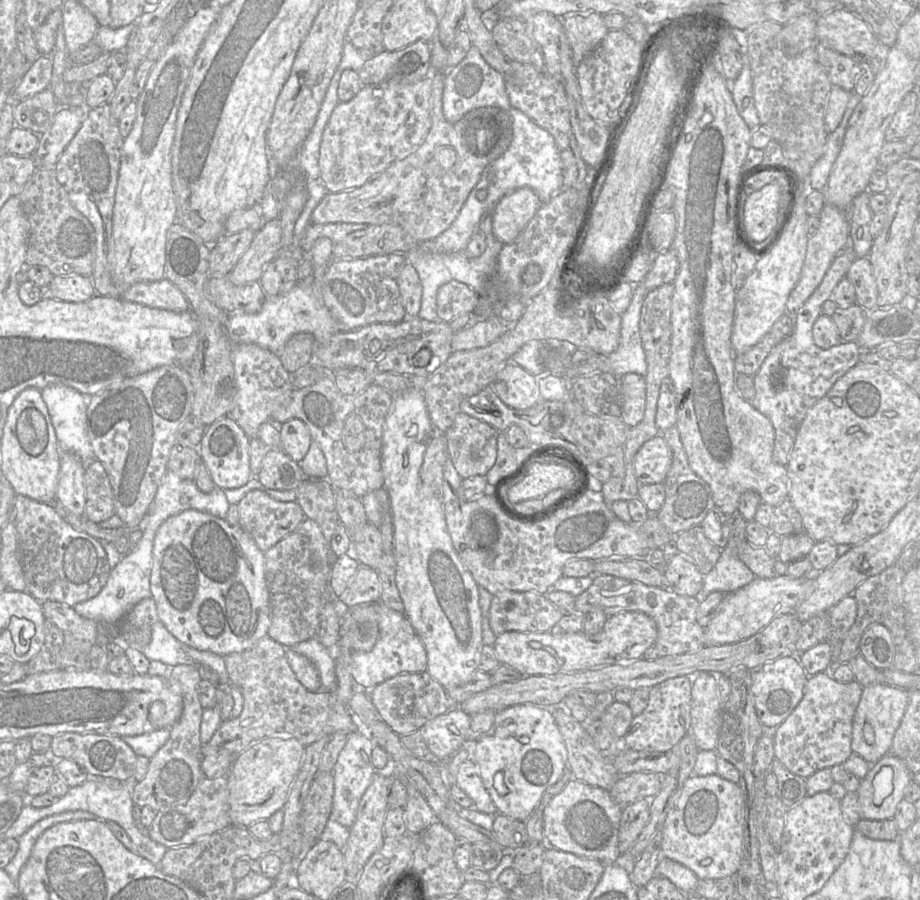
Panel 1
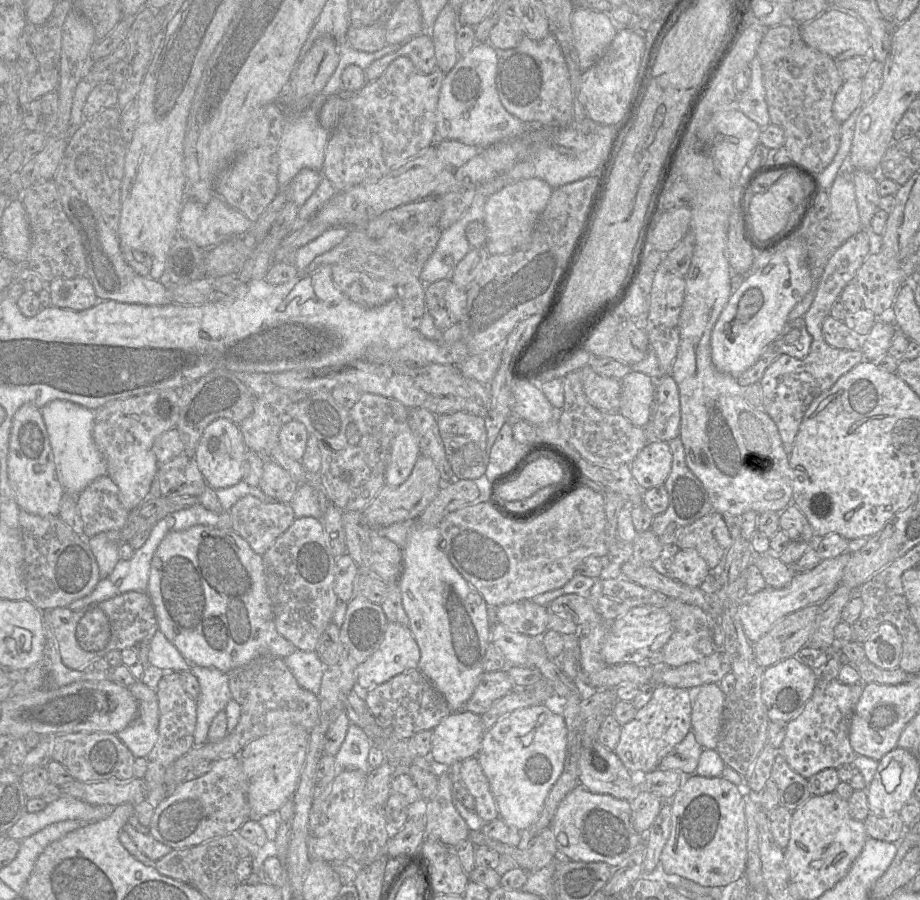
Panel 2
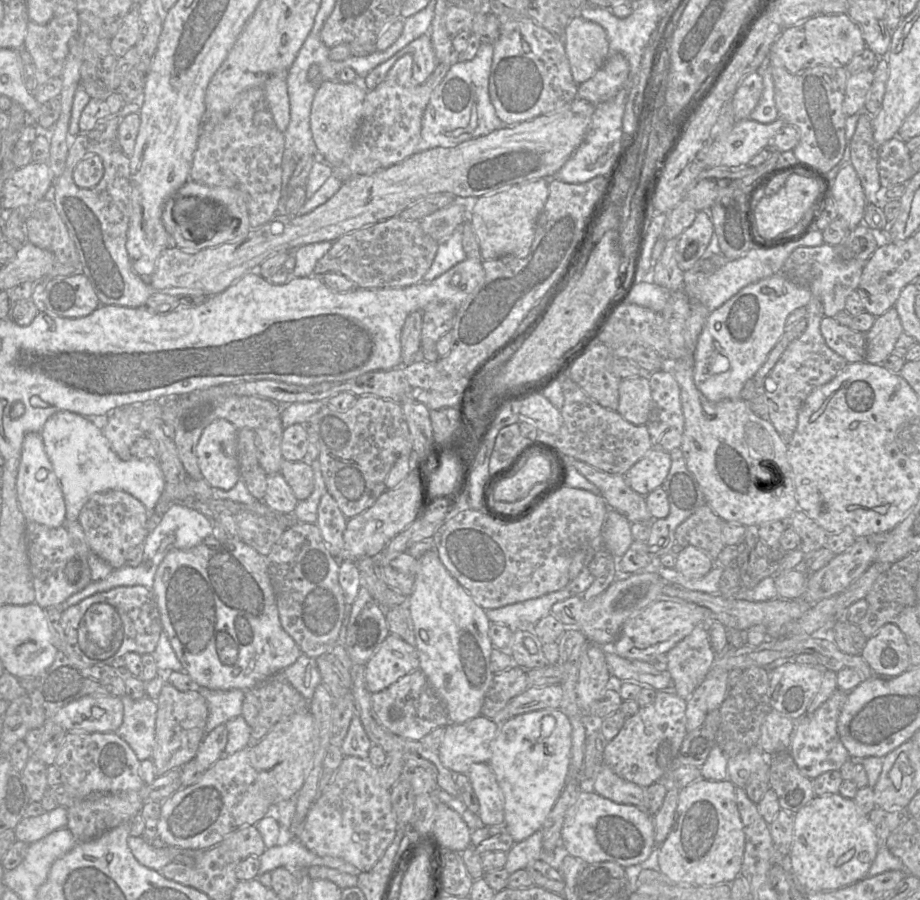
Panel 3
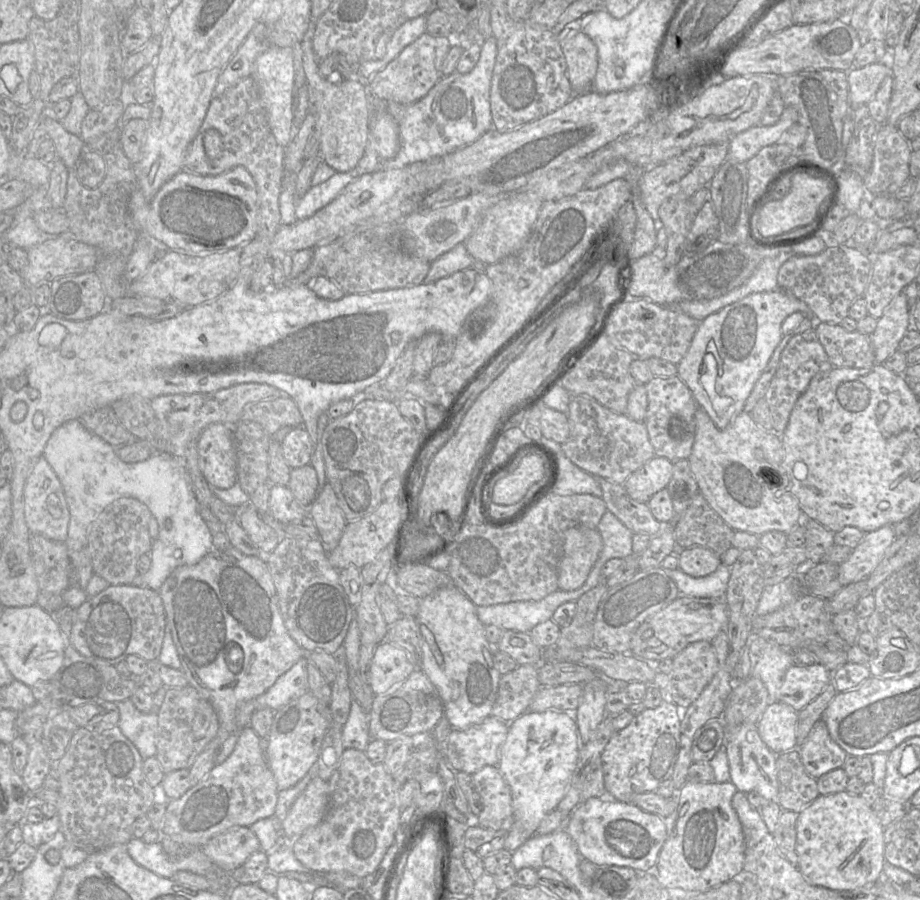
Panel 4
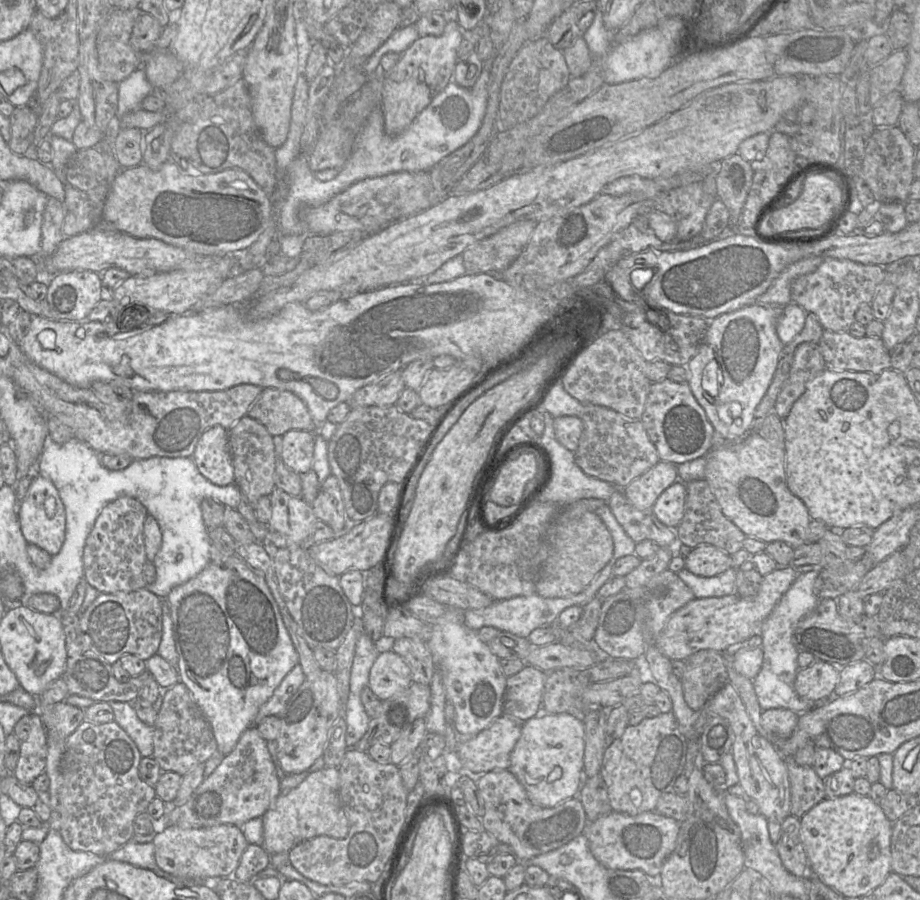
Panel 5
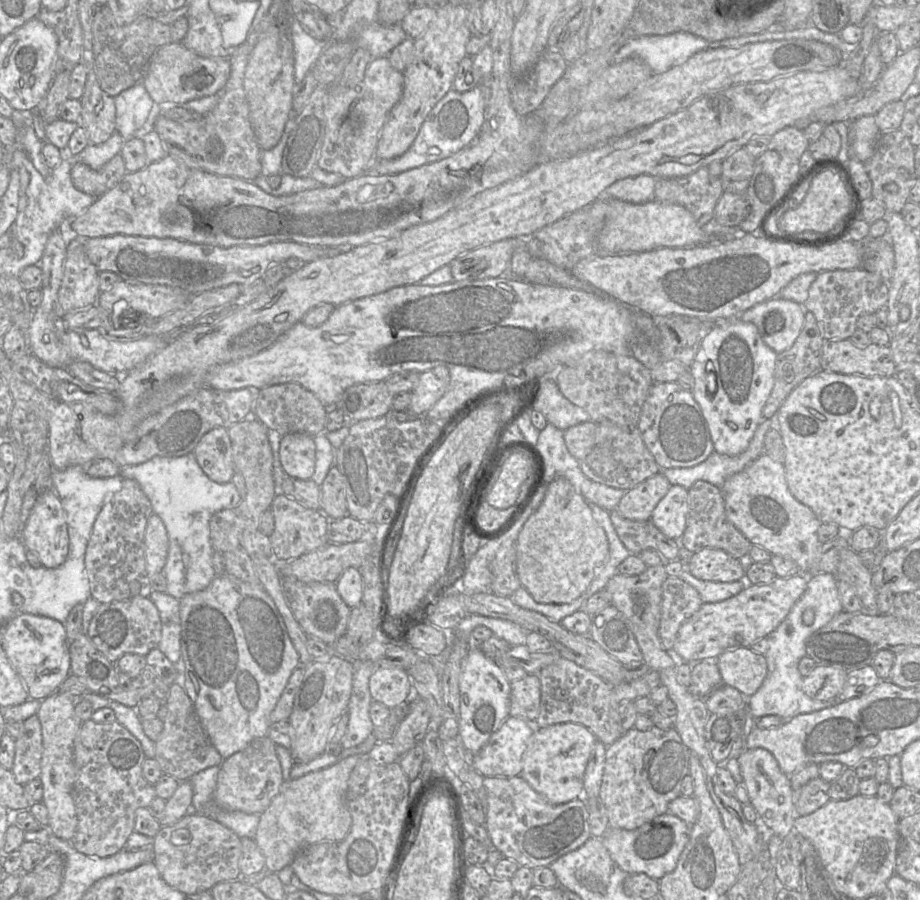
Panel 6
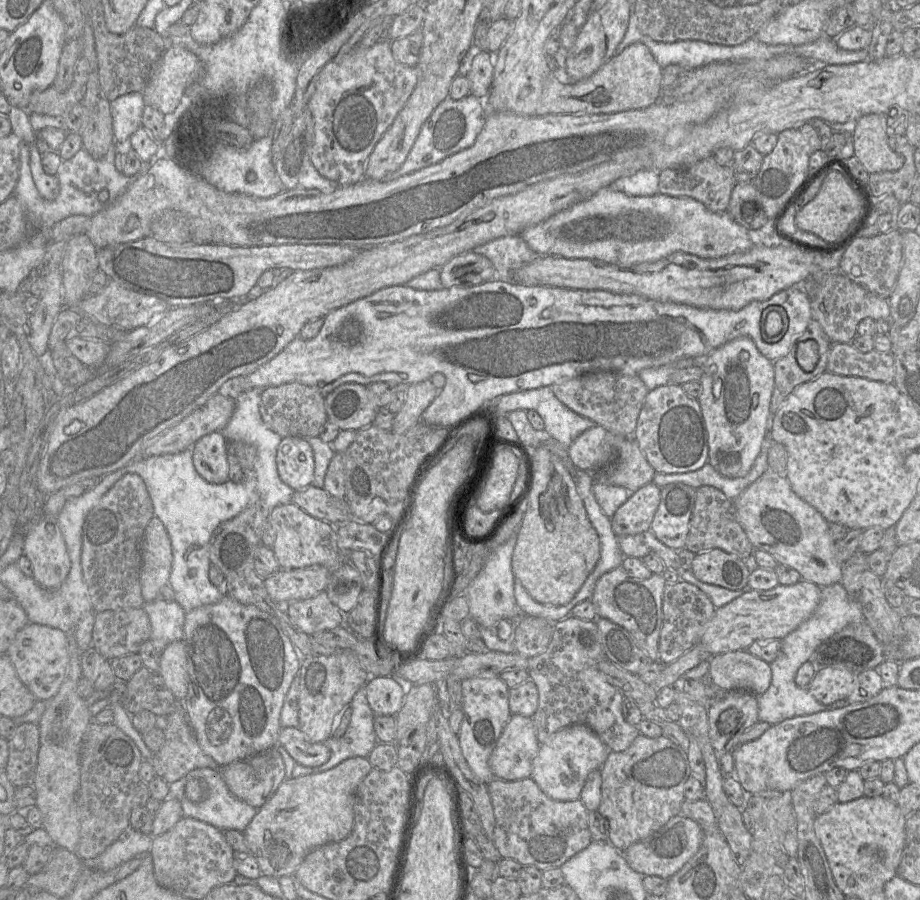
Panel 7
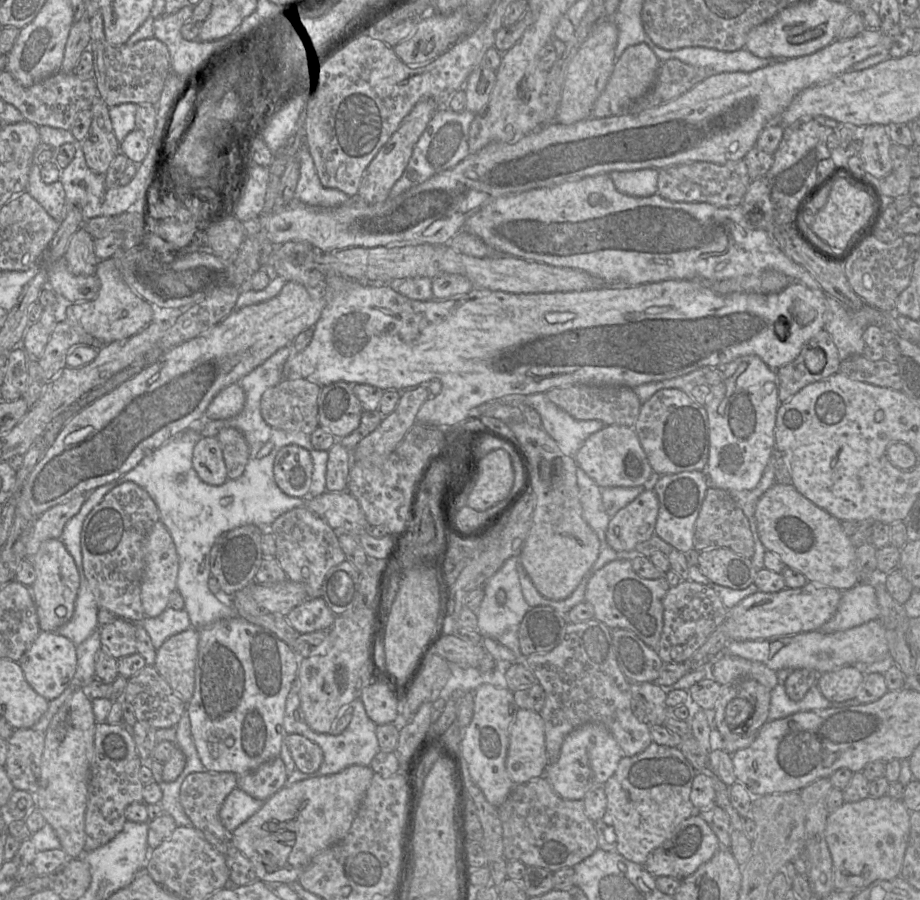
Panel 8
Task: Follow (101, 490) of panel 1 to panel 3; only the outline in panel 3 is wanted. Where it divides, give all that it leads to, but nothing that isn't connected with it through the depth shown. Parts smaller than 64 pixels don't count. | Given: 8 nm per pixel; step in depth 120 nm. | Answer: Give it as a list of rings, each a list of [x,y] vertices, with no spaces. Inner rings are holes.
[[[109,490],[91,496],[82,507],[78,522],[84,530],[91,553],[114,570],[126,564],[130,550],[144,543],[148,536],[148,518],[148,510],[134,496],[120,490]]]

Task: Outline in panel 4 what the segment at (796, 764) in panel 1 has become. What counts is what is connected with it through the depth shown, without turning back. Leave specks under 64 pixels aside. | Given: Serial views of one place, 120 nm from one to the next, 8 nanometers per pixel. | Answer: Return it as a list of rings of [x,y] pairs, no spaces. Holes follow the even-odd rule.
[[[819,720],[803,744],[797,746],[807,773],[818,780],[826,773],[842,768],[848,754],[830,737],[826,723]]]

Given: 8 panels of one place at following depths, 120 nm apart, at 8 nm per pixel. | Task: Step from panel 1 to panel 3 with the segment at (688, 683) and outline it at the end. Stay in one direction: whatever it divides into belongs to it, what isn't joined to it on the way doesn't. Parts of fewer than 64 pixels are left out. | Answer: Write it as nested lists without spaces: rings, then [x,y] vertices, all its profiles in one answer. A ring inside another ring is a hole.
[[[657,691],[654,702],[626,719],[619,733],[604,747],[604,764],[617,776],[646,788],[662,780],[678,765],[678,755],[688,734],[687,700],[676,693]]]

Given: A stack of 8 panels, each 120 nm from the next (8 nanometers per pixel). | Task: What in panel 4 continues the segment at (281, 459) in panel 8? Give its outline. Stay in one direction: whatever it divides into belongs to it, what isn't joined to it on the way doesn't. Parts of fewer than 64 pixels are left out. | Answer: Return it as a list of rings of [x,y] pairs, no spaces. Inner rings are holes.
[[[303,426],[292,428],[284,437],[281,448],[283,458],[291,469],[310,464],[313,444]]]

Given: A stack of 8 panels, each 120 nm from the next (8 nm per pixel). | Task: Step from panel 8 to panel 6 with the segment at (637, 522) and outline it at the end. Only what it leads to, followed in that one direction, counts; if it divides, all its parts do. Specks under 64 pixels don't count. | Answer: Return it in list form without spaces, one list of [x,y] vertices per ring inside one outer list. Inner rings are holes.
[[[662,471],[627,490],[618,503],[617,510],[626,519],[647,521],[671,484]]]

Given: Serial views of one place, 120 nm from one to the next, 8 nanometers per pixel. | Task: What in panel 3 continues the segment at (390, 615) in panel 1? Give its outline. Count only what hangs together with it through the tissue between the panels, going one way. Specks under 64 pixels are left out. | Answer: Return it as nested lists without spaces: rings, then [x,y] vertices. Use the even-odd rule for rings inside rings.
[[[389,633],[365,665],[367,689],[371,694],[380,692],[416,669],[419,669],[416,648]]]

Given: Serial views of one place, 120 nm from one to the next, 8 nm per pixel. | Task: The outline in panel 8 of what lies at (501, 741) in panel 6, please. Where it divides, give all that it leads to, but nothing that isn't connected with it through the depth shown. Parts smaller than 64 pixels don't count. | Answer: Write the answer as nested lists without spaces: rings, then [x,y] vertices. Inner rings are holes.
[[[517,709],[505,762],[509,778],[514,784],[522,784],[543,777],[548,764],[542,717],[533,710]]]

